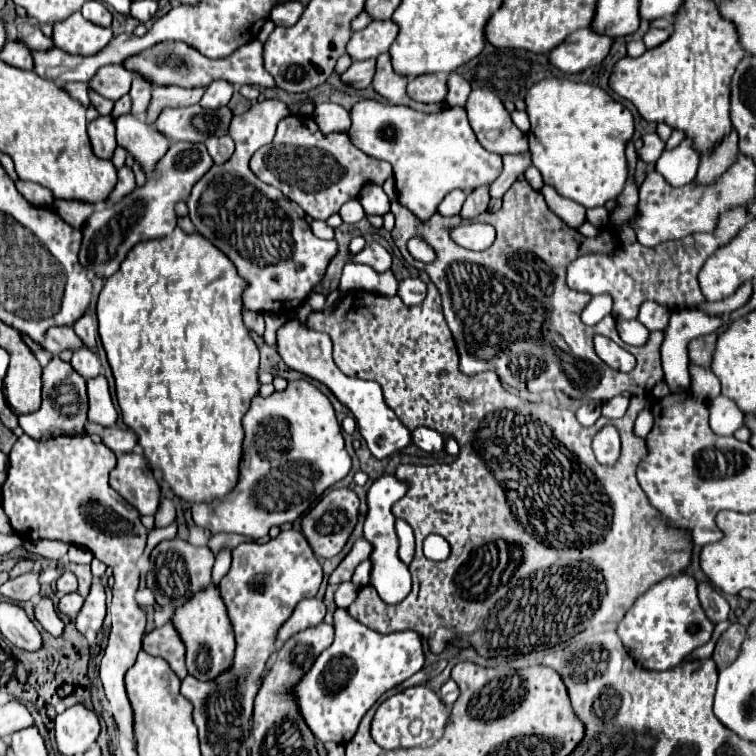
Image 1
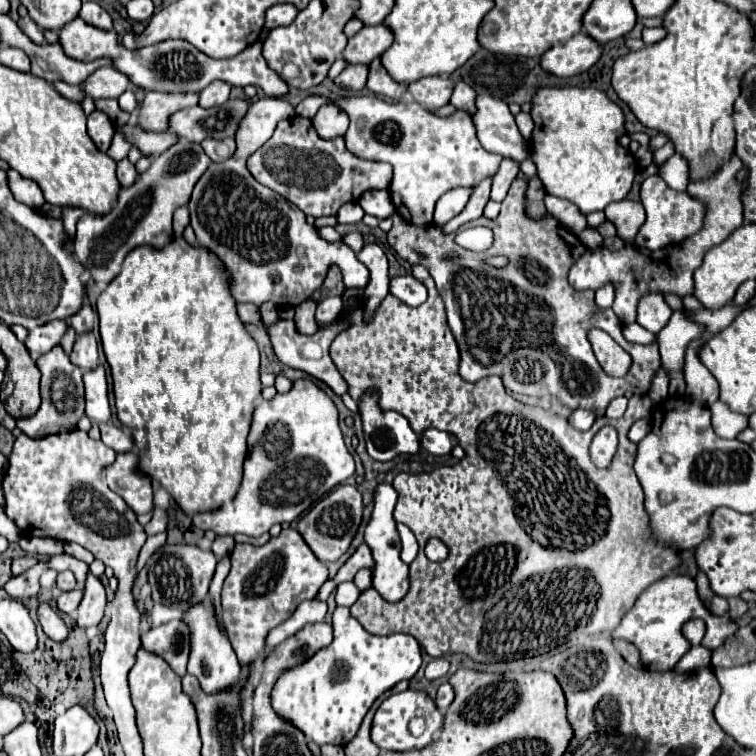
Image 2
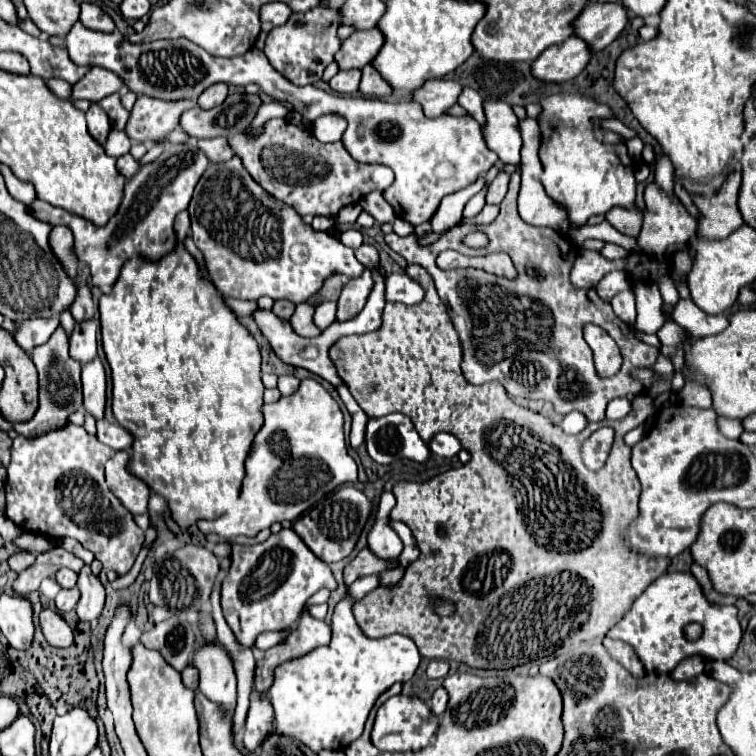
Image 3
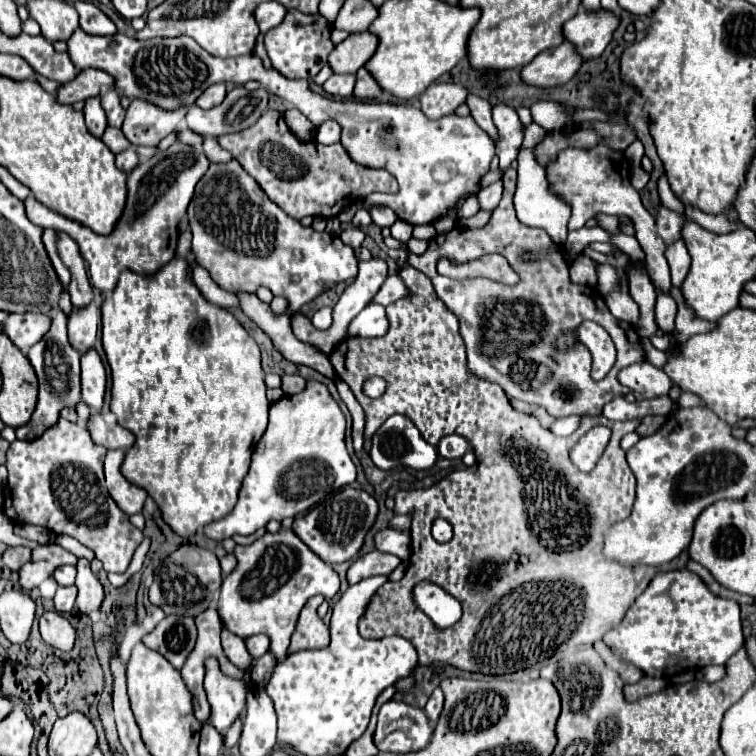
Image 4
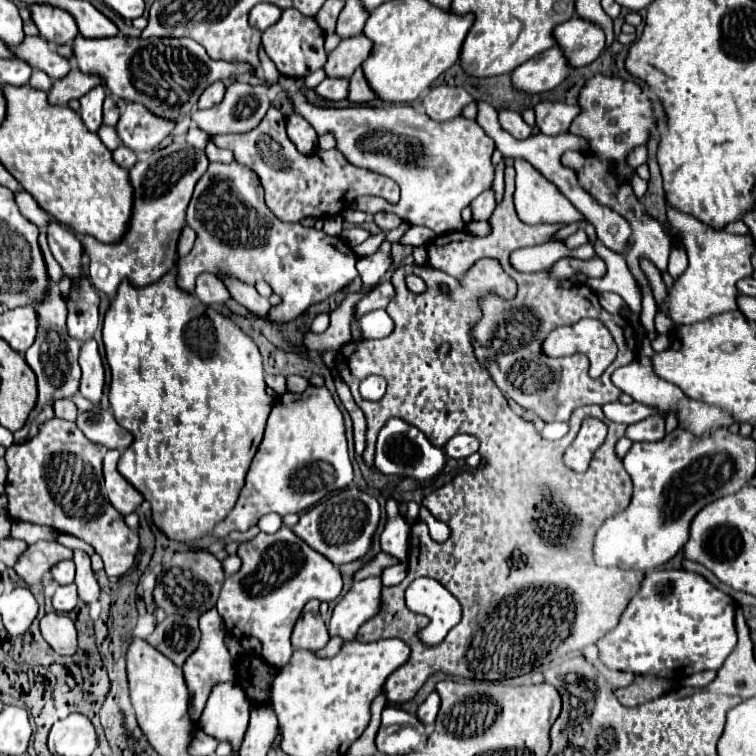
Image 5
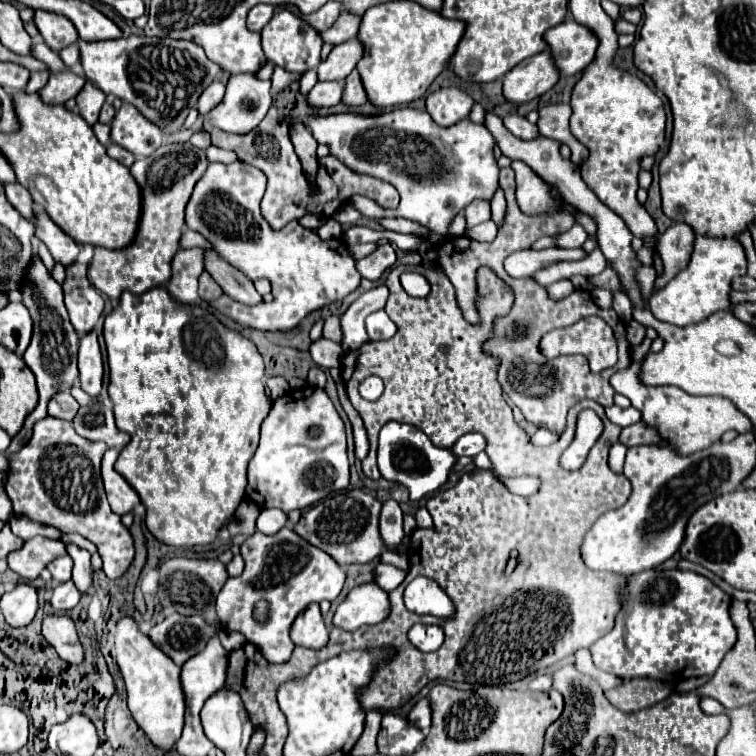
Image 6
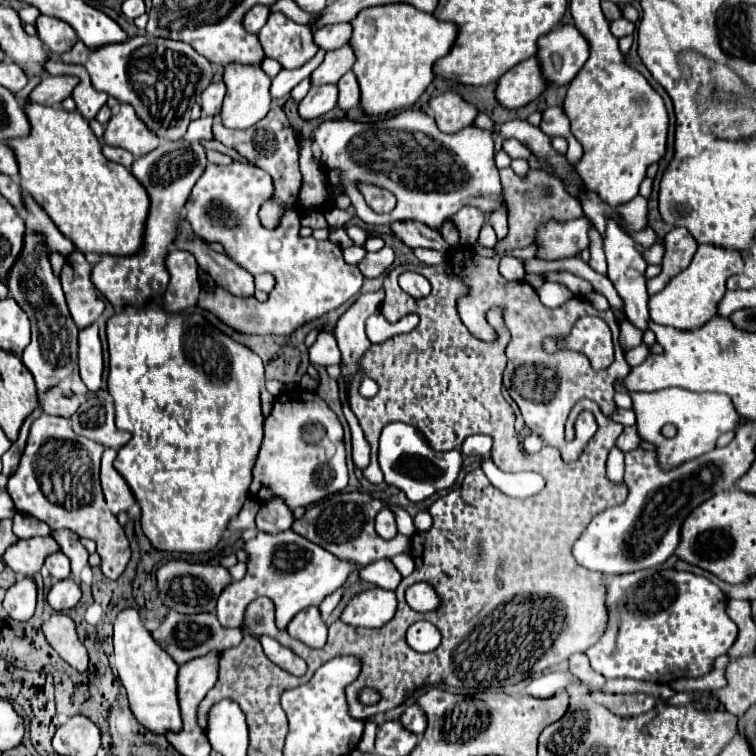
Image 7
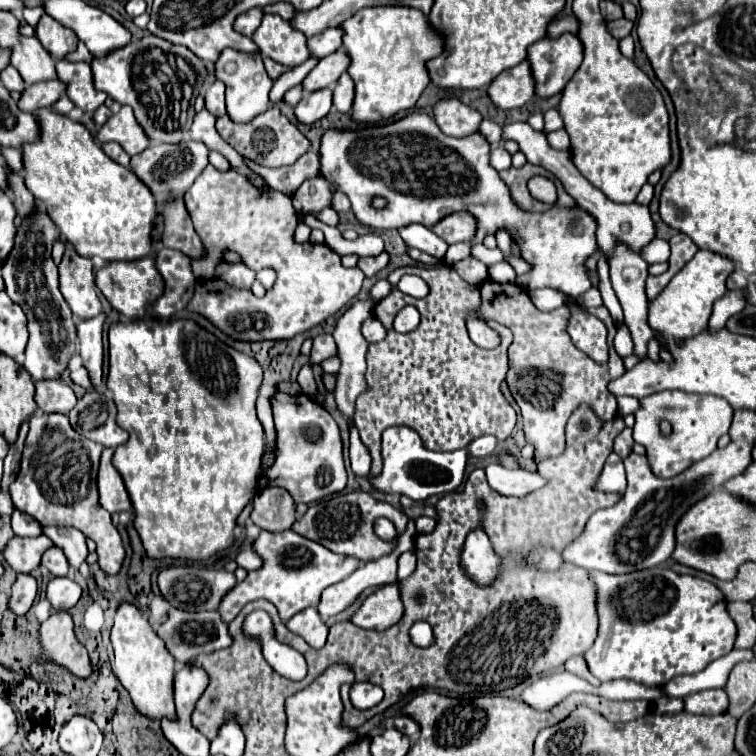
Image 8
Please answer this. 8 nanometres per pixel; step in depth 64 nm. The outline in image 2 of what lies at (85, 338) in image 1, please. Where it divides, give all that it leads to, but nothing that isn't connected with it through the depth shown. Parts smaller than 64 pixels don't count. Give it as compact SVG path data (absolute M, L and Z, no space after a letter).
M84 302L84 306L80 308L80 312L70 318L70 324L72 324L76 336L94 332L94 330L98 328L98 314L96 314L96 310L90 306L90 302Z

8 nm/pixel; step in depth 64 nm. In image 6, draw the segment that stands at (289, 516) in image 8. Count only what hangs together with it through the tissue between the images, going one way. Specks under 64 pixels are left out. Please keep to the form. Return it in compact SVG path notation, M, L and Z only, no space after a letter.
M262 510L258 516L258 530L264 534L276 534L286 524L286 514L282 510Z

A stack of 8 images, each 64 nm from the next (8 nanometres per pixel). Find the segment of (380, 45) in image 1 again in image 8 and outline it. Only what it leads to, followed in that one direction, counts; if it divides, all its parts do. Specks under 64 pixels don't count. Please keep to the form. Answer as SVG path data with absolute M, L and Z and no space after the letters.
M344 48L324 56L318 62L318 66L302 82L304 92L312 92L312 90L320 90L320 88L332 88L336 84L336 80L340 78L340 74L346 72L348 66L350 66L350 56L346 54Z

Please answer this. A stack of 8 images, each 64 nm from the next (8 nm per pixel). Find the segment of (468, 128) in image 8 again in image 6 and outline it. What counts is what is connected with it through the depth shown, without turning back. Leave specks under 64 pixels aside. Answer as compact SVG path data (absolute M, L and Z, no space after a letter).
M440 88L426 96L426 110L440 126L452 126L468 118L474 100L460 88Z

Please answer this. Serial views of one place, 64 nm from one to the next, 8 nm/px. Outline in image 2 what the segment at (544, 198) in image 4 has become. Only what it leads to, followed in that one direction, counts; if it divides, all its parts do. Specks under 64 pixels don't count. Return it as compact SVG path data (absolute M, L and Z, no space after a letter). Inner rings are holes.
M520 112L520 114L516 114L514 118L516 118L516 126L520 128L522 136L524 136L526 140L530 140L530 134L532 134L532 126L534 126L534 122L532 122L530 114L526 114L526 112ZM538 178L528 180L528 214L532 218L542 218L548 214L544 208L544 186Z

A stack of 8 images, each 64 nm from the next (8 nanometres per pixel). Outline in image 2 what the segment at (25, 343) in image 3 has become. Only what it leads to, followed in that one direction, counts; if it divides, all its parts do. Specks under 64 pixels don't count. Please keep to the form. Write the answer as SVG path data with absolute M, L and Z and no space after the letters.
M50 322L48 326L40 326L40 330L30 332L26 340L30 356L36 361L41 355L50 352L54 346L60 346L66 330L68 330L66 322Z

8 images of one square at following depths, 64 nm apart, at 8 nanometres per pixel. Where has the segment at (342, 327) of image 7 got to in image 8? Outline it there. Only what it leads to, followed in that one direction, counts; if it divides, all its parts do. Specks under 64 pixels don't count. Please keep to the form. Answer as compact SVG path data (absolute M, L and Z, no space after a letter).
M370 298L358 300L356 304L352 304L352 306L344 312L344 316L338 320L338 324L336 324L334 332L332 332L332 336L334 336L336 344L338 344L338 358L340 358L340 362L342 362L342 368L340 368L338 376L336 376L334 396L336 396L336 404L338 404L340 412L342 412L346 418L348 418L348 416L350 416L350 418L354 416L354 400L356 400L356 396L360 396L360 394L368 388L368 384L366 384L366 380L364 380L364 372L366 372L366 350L368 350L370 344L368 344L368 340L362 336L360 328L362 328L362 322L372 316L372 308L374 308L374 302L372 302Z

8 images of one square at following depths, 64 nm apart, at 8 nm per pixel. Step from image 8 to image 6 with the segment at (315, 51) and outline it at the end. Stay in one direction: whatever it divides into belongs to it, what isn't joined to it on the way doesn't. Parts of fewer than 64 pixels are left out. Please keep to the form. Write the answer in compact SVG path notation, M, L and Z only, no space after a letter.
M344 10L340 14L340 18L334 22L334 26L326 32L320 32L324 42L330 42L330 44L340 44L340 42L346 42L346 40L352 40L358 36L358 28L360 28L360 16Z

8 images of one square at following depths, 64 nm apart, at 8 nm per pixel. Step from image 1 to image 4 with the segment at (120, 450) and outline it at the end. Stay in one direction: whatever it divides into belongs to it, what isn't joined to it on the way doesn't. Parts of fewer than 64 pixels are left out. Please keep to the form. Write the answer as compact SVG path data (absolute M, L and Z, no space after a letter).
M92 414L88 422L88 432L92 440L108 450L128 450L134 444L132 432L122 428L120 424L108 424L100 414Z

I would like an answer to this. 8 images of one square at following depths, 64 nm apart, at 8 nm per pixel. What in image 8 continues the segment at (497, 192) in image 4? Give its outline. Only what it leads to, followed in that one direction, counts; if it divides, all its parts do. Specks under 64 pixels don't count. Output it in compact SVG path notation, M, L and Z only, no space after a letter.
M456 212L448 218L442 218L434 228L448 244L456 242L472 242L476 236L476 218L470 212Z

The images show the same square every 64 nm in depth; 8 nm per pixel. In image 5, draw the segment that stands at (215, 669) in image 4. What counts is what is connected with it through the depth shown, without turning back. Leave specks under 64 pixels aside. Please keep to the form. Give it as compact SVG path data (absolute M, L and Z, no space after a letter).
M220 682L210 690L208 704L198 720L198 726L216 736L220 742L232 742L232 750L238 754L250 720L250 702L236 682Z

